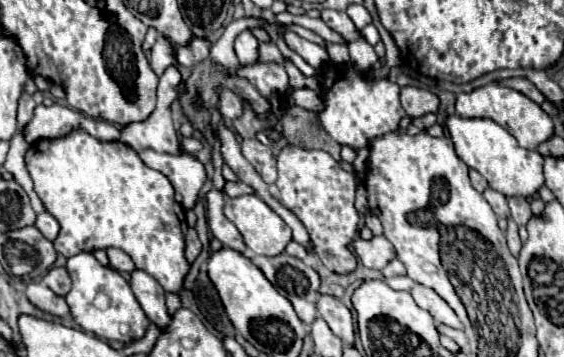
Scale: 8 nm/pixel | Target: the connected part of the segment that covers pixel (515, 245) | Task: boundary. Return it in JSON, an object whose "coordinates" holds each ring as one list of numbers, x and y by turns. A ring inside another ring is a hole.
{"coordinates":[[509,219,509,227,507,227,507,245,509,245,509,249,511,249,511,253,513,253,515,257,517,257,519,251,521,251,521,241,519,241,517,229,519,229,519,225,517,225,513,219]]}

